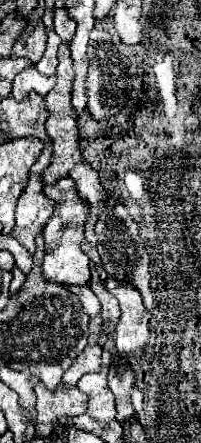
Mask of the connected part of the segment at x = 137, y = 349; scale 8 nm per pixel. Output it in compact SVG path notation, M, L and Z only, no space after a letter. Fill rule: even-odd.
M108 277L104 285L120 301L120 321L114 331L118 353L142 357L150 335L150 313L142 303L140 291L126 281L116 281L114 277Z

